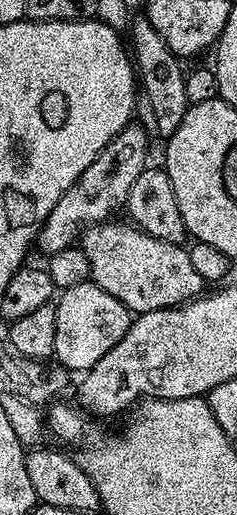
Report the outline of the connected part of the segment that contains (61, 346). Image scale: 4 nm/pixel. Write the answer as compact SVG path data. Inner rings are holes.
M92 280L79 283L79 287L64 290L55 304L55 351L56 364L70 371L84 371L99 363L123 335L127 335L131 314L128 307L119 303L115 295L107 295L103 287L94 285Z

